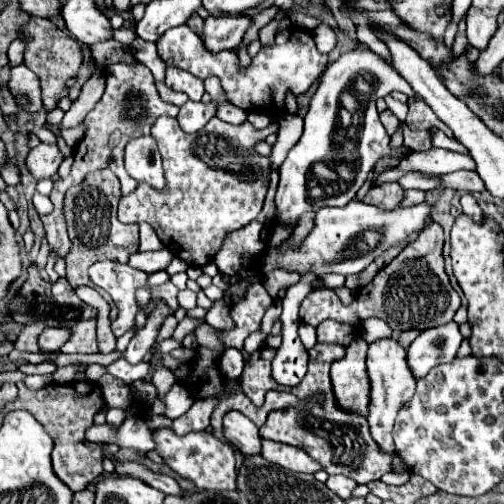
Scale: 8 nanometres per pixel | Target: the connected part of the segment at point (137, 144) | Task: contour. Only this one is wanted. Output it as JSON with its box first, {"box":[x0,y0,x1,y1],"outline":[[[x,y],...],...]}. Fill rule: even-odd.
{"box":[126,137,164,187],"outline":[[[138,137],[126,145],[126,171],[136,181],[146,181],[152,187],[164,187],[162,159],[152,137]]]}

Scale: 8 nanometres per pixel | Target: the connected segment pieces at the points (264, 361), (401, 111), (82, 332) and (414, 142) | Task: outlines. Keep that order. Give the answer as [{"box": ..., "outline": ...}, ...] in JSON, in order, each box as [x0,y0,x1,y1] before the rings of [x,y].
[{"box":[242,347,284,405],"outline":[[[268,347],[256,351],[250,355],[250,361],[244,367],[242,373],[242,391],[246,393],[246,397],[256,403],[262,405],[264,403],[264,395],[270,389],[278,389],[284,391],[284,385],[274,383],[274,379],[270,377],[270,359],[268,359]]]},{"box":[384,97,408,123],"outline":[[[386,97],[384,99],[386,105],[388,105],[388,109],[404,123],[404,119],[406,119],[406,113],[408,113],[408,105],[406,103],[400,103],[400,101],[396,101],[396,99],[392,99],[392,97]]]},{"box":[60,321,98,354],"outline":[[[84,321],[78,323],[72,329],[72,339],[67,341],[60,349],[63,353],[91,354],[98,353],[98,341],[96,341],[96,321]]]},{"box":[402,127,432,151],"outline":[[[404,127],[402,135],[404,135],[404,145],[414,151],[424,151],[432,147],[430,131],[412,131],[410,127]]]}]

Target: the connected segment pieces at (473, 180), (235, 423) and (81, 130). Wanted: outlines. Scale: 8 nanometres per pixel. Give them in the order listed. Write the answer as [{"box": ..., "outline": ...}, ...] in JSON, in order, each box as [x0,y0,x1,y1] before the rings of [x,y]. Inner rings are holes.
[{"box":[442,171,486,193],"outline":[[[454,171],[450,175],[442,175],[442,179],[444,179],[444,187],[454,189],[454,191],[474,193],[474,191],[484,191],[486,189],[480,175],[472,173],[472,171]]]},{"box":[224,411,262,455],"outline":[[[230,411],[228,417],[224,417],[224,435],[226,439],[242,453],[242,455],[260,455],[262,449],[262,437],[258,435],[258,427],[238,411]]]},{"box":[62,123,86,147],"outline":[[[80,123],[78,127],[72,127],[72,129],[62,129],[62,139],[66,141],[68,147],[76,147],[80,143],[80,139],[84,137],[86,133],[86,125]]]}]

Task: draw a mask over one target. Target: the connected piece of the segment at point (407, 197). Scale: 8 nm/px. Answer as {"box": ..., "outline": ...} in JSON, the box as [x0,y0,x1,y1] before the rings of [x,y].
{"box":[400,189,424,207],"outline":[[[410,189],[404,191],[404,199],[400,201],[400,207],[412,207],[412,205],[420,205],[422,201],[424,201],[424,191],[417,190],[417,189]]]}

